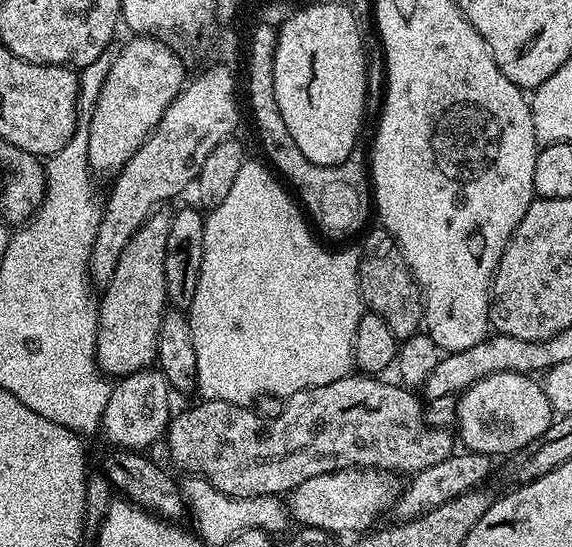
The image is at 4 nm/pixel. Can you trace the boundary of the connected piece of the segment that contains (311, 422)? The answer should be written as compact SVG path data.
M349 373L344 379L334 381L330 385L318 385L310 389L302 389L298 393L287 396L283 400L281 411L272 418L257 413L251 406L243 403L204 399L200 401L197 407L192 407L189 411L177 410L173 414L168 421L166 443L168 439L169 457L182 470L188 471L184 473L210 481L210 485L214 485L214 489L218 489L230 497L238 497L239 499L253 499L263 495L280 497L292 491L298 485L302 485L302 481L310 481L310 477L318 477L322 473L330 473L331 471L345 471L348 467L373 467L376 471L394 471L401 476L411 477L422 469L430 469L430 465L438 465L438 461L446 461L446 457L450 457L454 453L454 447L452 447L452 439L454 443L453 432L446 427L431 427L424 419L424 409L425 404L422 402L421 396L413 393L399 382L387 383L384 377L373 377L363 373Z

